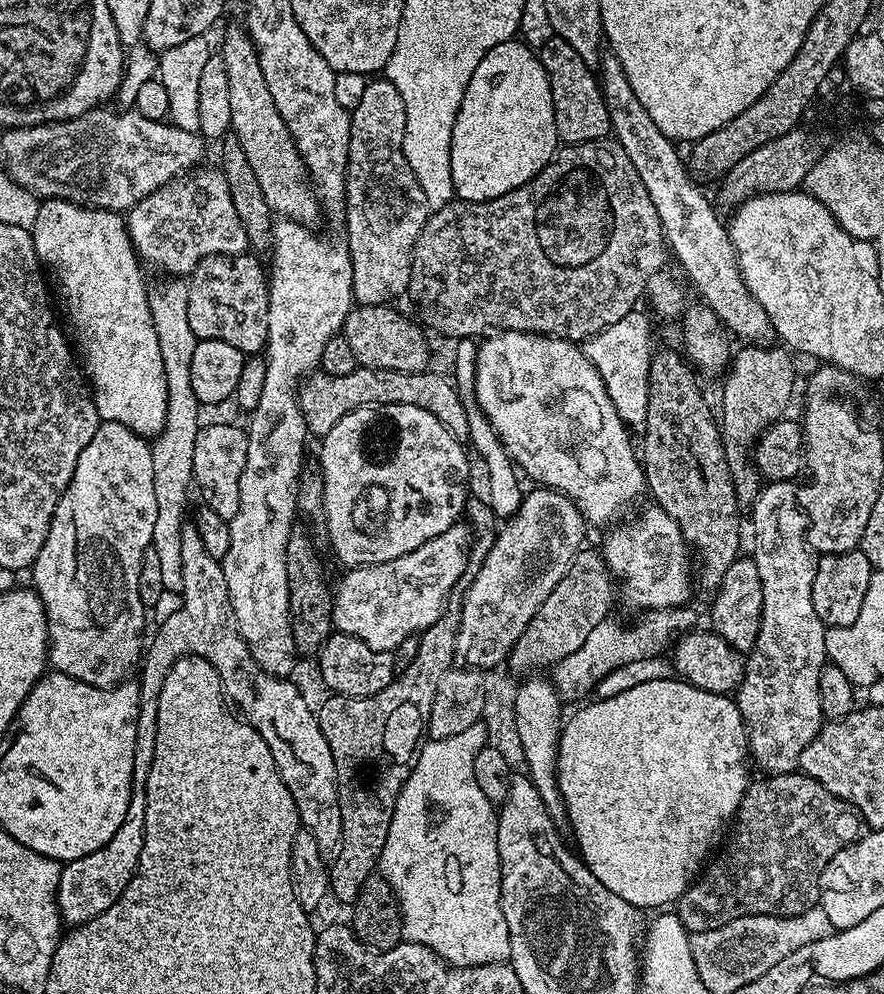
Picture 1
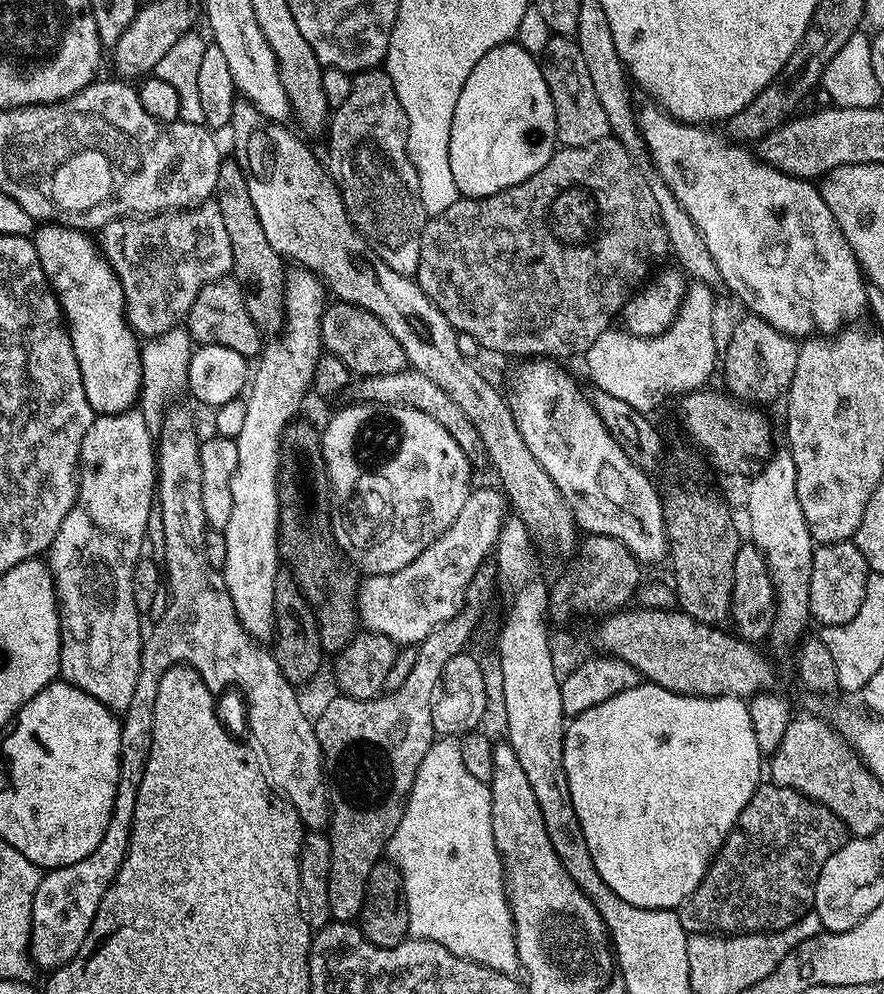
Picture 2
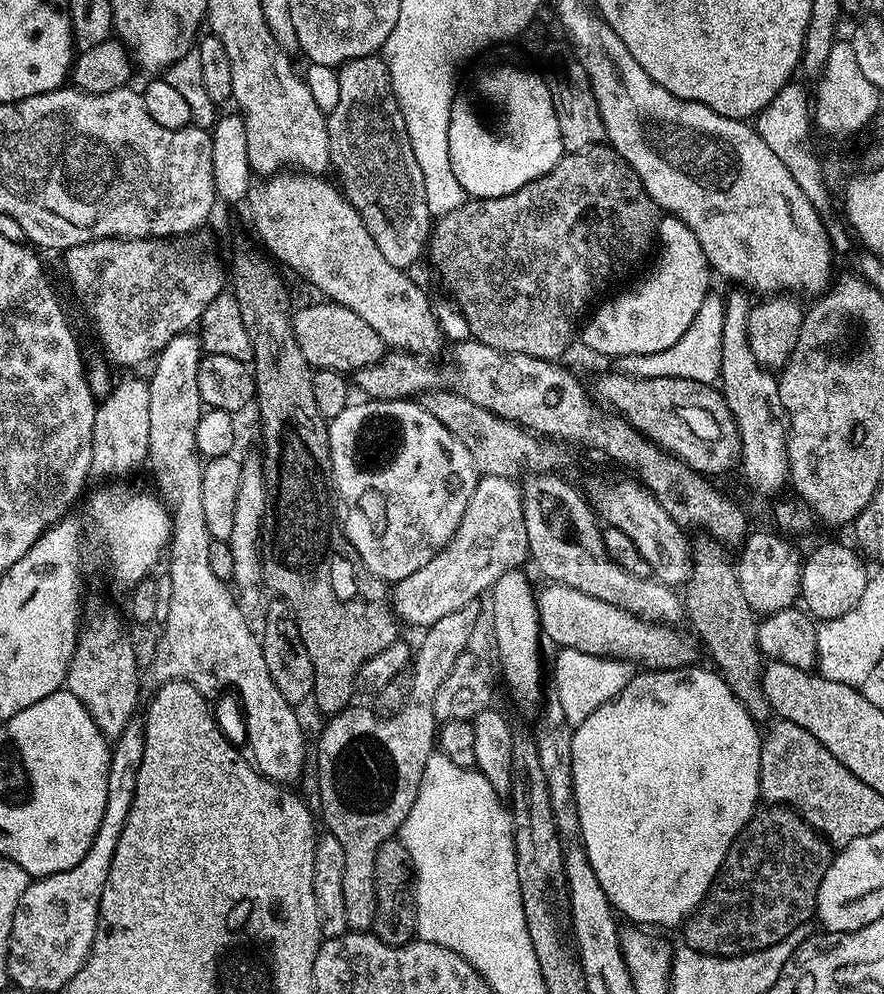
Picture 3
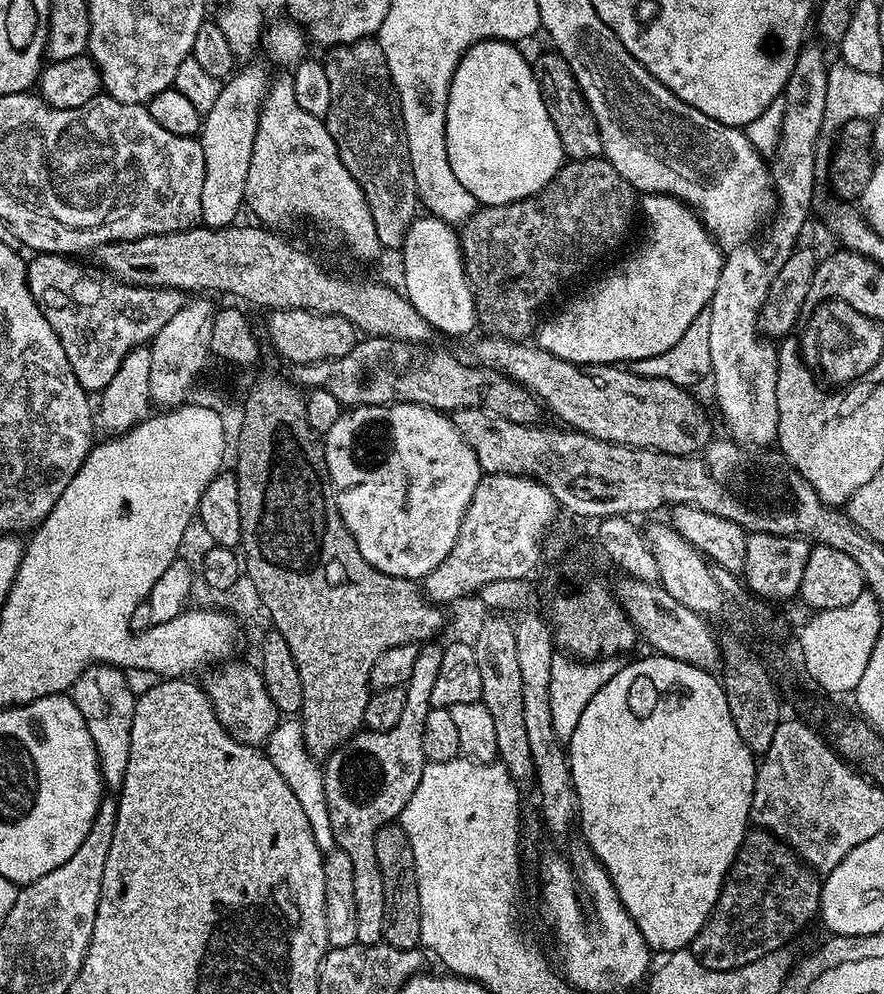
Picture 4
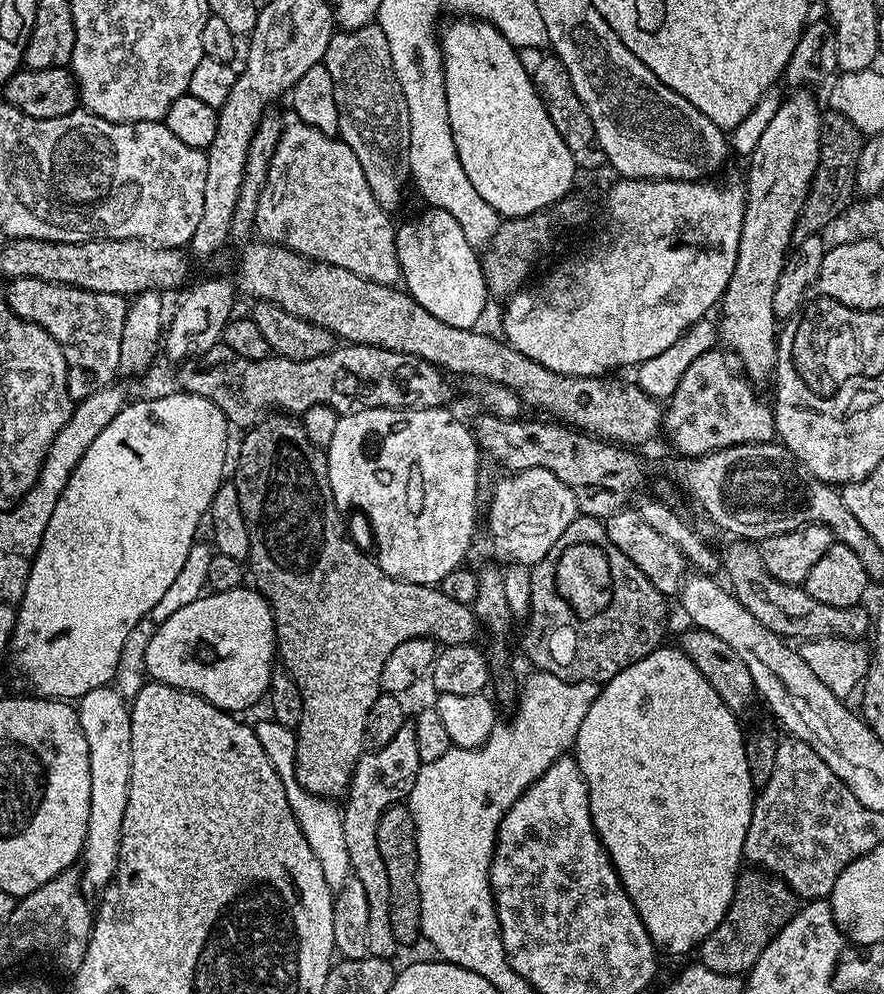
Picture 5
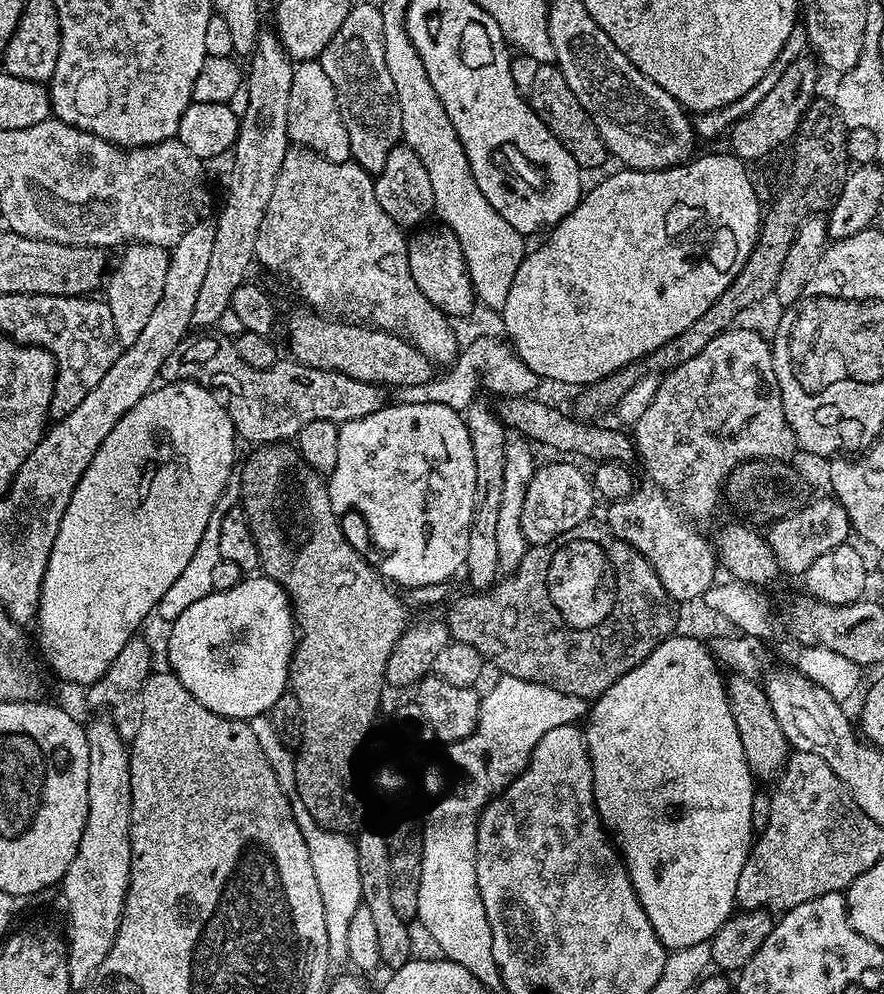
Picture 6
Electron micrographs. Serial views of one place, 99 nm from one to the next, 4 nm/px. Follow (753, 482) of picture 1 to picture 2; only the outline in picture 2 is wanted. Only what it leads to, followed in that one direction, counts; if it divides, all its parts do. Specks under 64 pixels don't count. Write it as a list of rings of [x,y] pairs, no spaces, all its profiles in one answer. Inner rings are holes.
[[[751,314],[744,316],[735,326],[725,354],[723,351],[722,372],[724,368],[727,380],[732,382],[731,391],[737,397],[756,396],[760,400],[781,397],[792,384],[799,345],[793,337],[770,326],[764,319]]]

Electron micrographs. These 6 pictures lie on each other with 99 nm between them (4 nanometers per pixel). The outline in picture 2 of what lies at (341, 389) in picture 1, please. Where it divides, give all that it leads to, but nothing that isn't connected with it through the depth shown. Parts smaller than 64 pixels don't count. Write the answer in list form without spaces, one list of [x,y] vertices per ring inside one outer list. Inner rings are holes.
[[[406,367],[401,372],[394,374],[365,376],[359,383],[361,401],[369,404],[389,404],[390,406],[406,406],[410,410],[422,410],[422,414],[434,418],[434,422],[438,422],[438,426],[442,426],[442,430],[446,430],[446,434],[450,434],[450,438],[454,438],[454,442],[458,442],[458,450],[462,450],[462,454],[466,454],[469,464],[479,466],[480,463],[482,465],[485,463],[486,453],[482,438],[478,434],[478,430],[474,428],[474,422],[470,422],[470,418],[466,418],[466,414],[462,414],[462,409],[451,400],[450,394],[446,394],[437,384],[430,382],[430,378],[426,378],[426,374],[418,374],[418,370]]]

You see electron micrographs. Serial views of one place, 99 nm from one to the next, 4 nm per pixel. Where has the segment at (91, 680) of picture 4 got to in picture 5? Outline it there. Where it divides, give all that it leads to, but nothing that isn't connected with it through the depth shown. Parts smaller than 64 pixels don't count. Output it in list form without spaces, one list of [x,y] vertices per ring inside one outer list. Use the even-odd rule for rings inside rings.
[[[112,686],[81,696],[78,711],[90,750],[90,822],[82,853],[82,884],[88,890],[102,890],[116,872],[122,818],[126,814],[132,769],[132,714],[129,701]]]

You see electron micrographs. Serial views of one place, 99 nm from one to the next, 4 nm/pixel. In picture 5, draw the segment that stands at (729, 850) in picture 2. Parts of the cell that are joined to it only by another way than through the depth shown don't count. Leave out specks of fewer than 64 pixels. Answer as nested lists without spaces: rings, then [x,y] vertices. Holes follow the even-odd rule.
[[[748,870],[737,879],[734,898],[715,930],[699,944],[699,963],[723,976],[740,976],[758,962],[762,950],[794,918],[798,897],[783,880],[760,870]]]

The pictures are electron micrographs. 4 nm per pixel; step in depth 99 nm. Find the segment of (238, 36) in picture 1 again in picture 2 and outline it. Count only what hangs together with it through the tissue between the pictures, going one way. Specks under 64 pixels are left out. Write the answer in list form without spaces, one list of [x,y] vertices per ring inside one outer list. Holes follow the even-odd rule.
[[[240,98],[237,99],[236,105],[234,106],[234,114],[232,115],[232,123],[230,125],[230,133],[232,132],[232,144],[236,147],[236,153],[234,153],[234,159],[240,164],[240,168],[244,171],[248,178],[250,199],[254,202],[254,211],[258,216],[260,223],[262,224],[263,233],[266,234],[267,241],[270,242],[270,246],[278,252],[285,261],[291,262],[293,265],[299,266],[306,269],[308,272],[314,273],[319,276],[324,282],[324,287],[329,293],[332,292],[337,301],[353,304],[358,306],[362,310],[370,310],[370,314],[374,314],[374,318],[378,318],[378,322],[382,322],[382,326],[386,326],[386,330],[390,330],[390,334],[394,334],[394,338],[398,338],[399,345],[402,346],[402,350],[406,350],[406,358],[408,359],[408,367],[418,370],[418,374],[426,374],[426,378],[430,378],[430,382],[437,384],[441,390],[445,391],[446,394],[450,394],[451,400],[456,403],[461,409],[462,414],[466,414],[466,418],[470,418],[470,422],[474,422],[474,428],[478,430],[478,434],[482,438],[482,444],[486,453],[487,463],[492,463],[492,468],[496,471],[496,476],[500,479],[499,487],[502,489],[503,495],[506,497],[507,503],[510,505],[511,511],[518,518],[522,518],[522,522],[526,522],[526,530],[531,534],[533,541],[537,545],[540,544],[542,547],[547,548],[548,551],[553,552],[556,556],[565,556],[565,558],[571,557],[575,553],[578,547],[578,525],[576,520],[572,517],[572,511],[570,506],[566,502],[564,495],[558,490],[558,486],[554,486],[554,482],[550,478],[550,474],[546,474],[546,470],[542,470],[542,466],[538,466],[538,462],[534,458],[534,454],[530,454],[530,450],[526,450],[526,442],[522,442],[522,434],[518,430],[518,426],[514,422],[514,416],[512,414],[512,405],[504,396],[479,372],[478,369],[472,365],[473,361],[462,354],[462,350],[458,350],[458,338],[456,337],[457,331],[455,328],[450,326],[450,322],[446,322],[446,314],[442,314],[442,310],[438,310],[438,306],[434,306],[434,302],[430,302],[430,298],[426,298],[424,291],[416,285],[415,279],[411,276],[403,276],[398,274],[394,270],[390,270],[390,266],[386,266],[386,262],[382,262],[382,258],[378,258],[378,254],[372,251],[368,247],[368,244],[361,236],[359,230],[352,224],[352,219],[348,216],[348,211],[344,205],[344,199],[342,194],[339,192],[338,186],[331,178],[331,174],[328,172],[327,167],[291,132],[290,127],[285,126],[283,123],[273,123],[261,114],[250,101]]]

